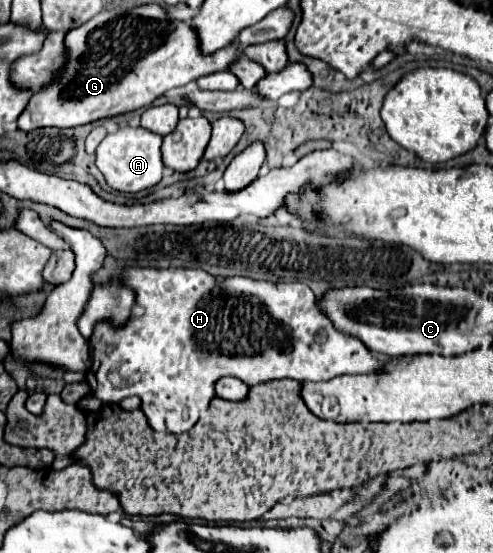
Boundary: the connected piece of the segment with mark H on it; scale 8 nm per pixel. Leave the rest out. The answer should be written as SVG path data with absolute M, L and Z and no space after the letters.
M127 269L125 285L135 289L137 307L143 309L143 315L133 315L121 329L115 329L111 323L99 323L95 327L89 339L93 365L85 379L91 385L91 393L103 403L117 403L123 397L137 395L141 399L141 411L155 431L189 431L215 397L215 383L225 375L237 377L253 387L273 379L329 381L339 375L381 373L387 365L363 341L333 327L305 283L267 283L247 277L217 281L201 269Z

